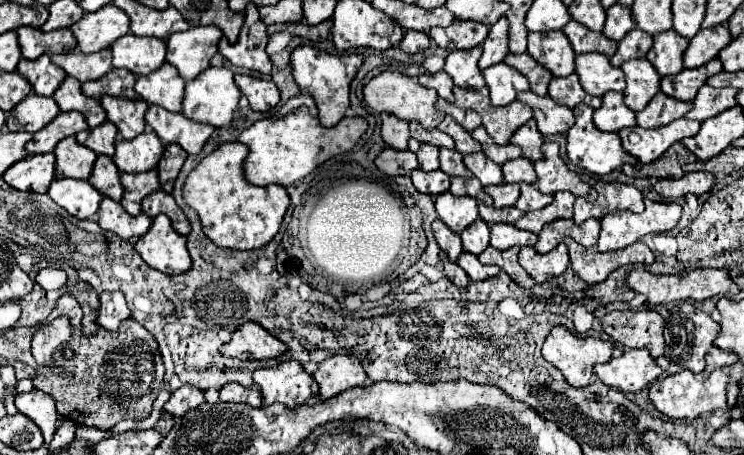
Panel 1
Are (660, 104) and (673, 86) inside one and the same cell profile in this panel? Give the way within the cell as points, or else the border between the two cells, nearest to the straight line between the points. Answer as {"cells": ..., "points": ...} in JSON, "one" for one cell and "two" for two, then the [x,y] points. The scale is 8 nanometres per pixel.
{"cells":"two","points":[[660,90],[663,93],[665,93],[665,95],[673,97],[673,99],[678,99],[679,101],[684,102],[692,102]]}

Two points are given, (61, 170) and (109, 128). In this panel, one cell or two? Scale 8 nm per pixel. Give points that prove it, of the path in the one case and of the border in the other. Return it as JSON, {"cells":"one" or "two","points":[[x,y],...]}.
{"cells":"two","points":[[76,136],[76,140],[81,145],[84,145],[85,147],[92,149],[98,156]]}

